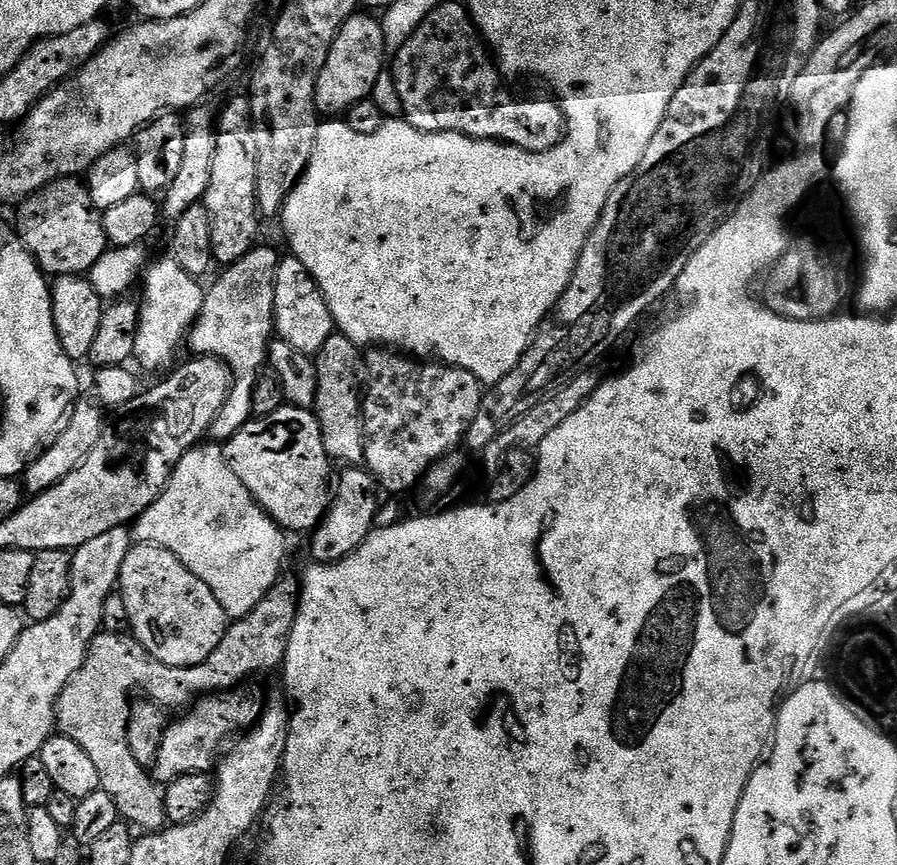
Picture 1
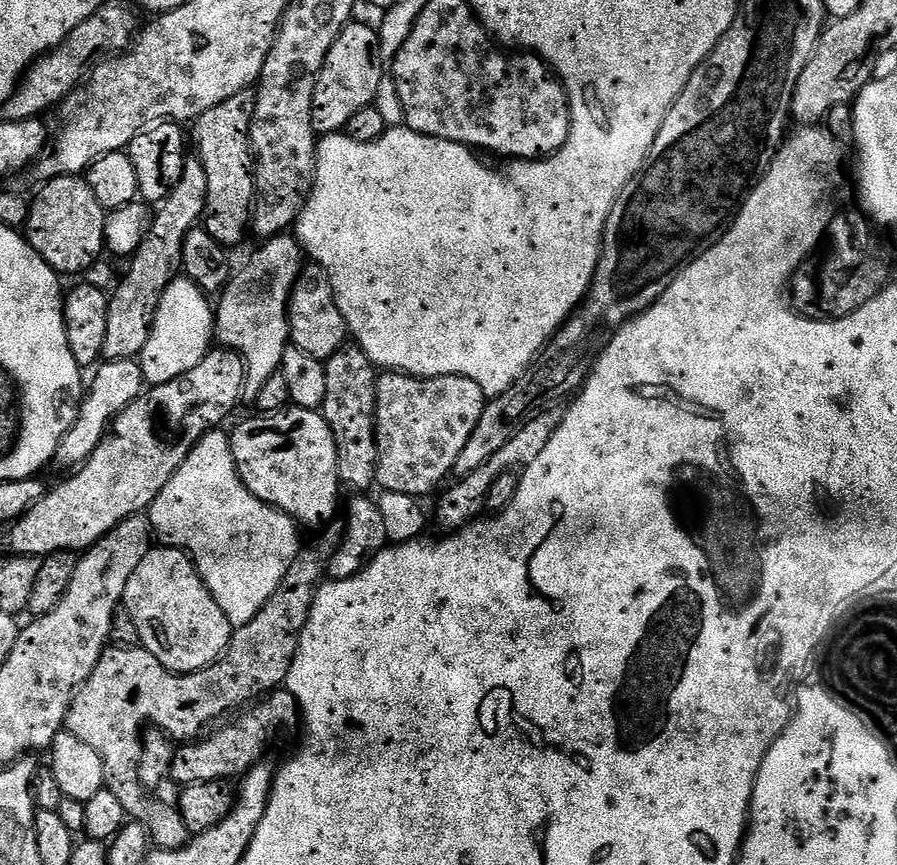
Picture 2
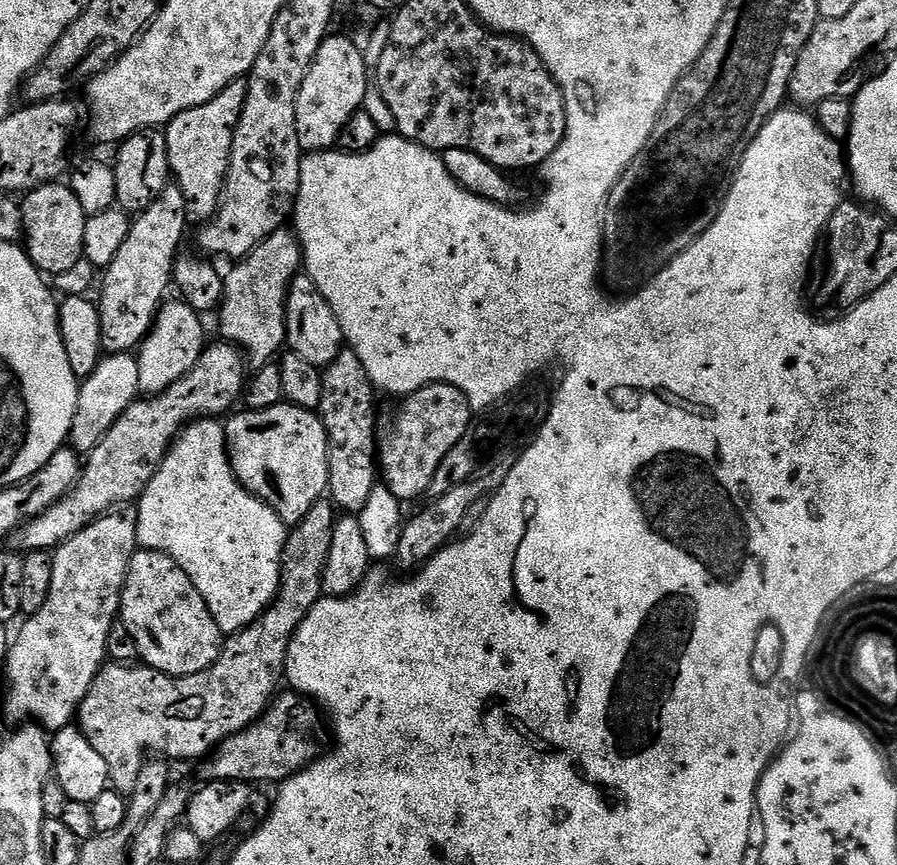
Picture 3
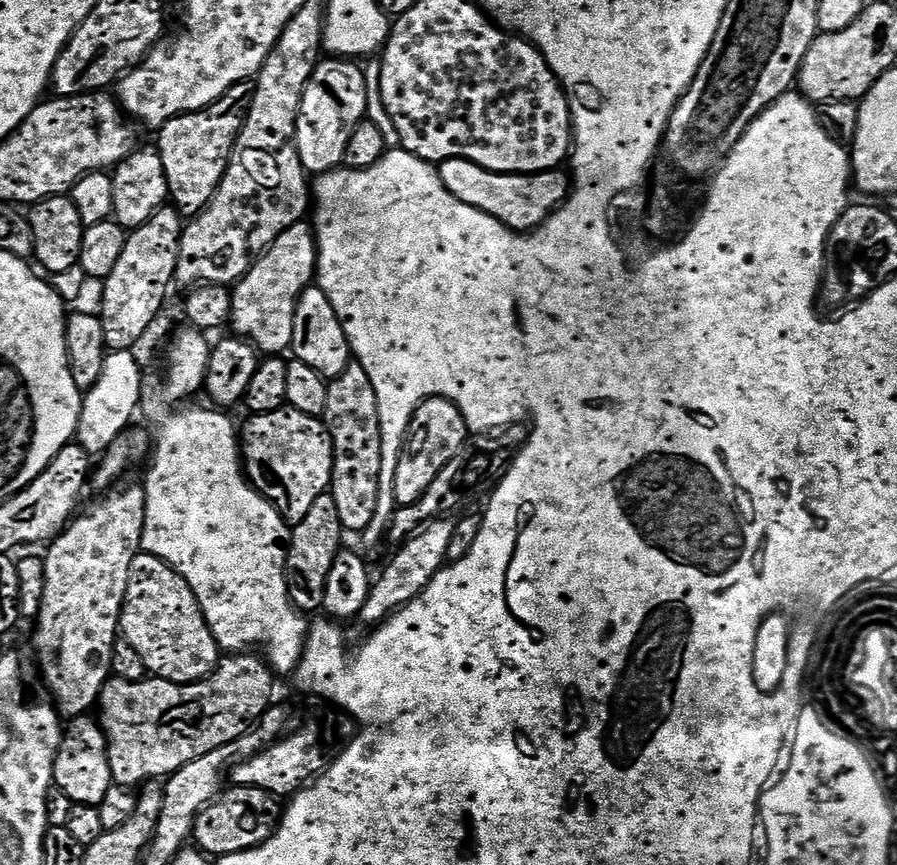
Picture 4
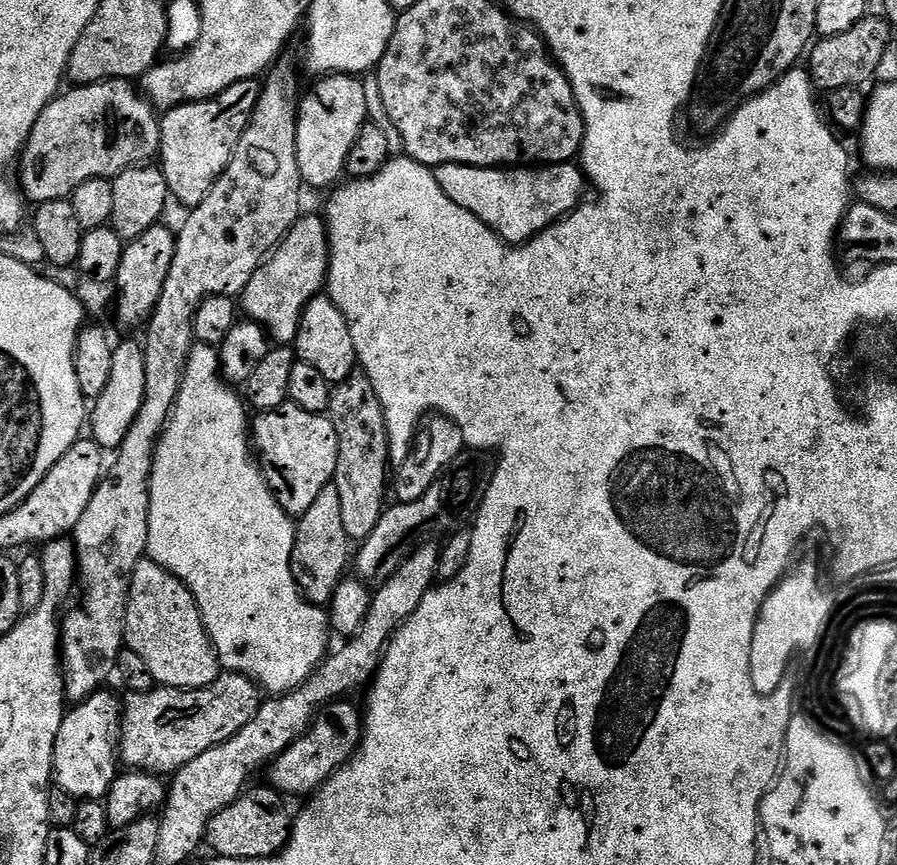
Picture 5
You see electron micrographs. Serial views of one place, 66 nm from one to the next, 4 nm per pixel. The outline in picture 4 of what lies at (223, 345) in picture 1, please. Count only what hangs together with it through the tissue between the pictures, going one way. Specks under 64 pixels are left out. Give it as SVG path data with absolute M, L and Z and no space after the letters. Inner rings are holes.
M301 222L282 230L275 242L252 263L252 269L231 289L231 331L251 340L261 353L287 353L294 338L298 298L313 283L315 275L316 234L313 225Z

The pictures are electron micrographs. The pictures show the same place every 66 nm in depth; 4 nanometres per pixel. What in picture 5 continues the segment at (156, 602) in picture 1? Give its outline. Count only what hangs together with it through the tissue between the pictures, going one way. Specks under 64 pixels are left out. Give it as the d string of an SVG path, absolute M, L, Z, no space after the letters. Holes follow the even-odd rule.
M150 559L139 560L135 570L132 572L132 584L128 587L128 609L124 612L124 638L129 649L138 654L142 661L146 662L147 669L153 674L153 678L157 685L166 688L205 688L210 686L214 681L222 675L220 667L220 658L216 655L216 648L212 644L212 640L208 637L208 631L204 629L204 616L200 613L200 607L197 606L192 592L173 572L167 572L162 566L158 566Z

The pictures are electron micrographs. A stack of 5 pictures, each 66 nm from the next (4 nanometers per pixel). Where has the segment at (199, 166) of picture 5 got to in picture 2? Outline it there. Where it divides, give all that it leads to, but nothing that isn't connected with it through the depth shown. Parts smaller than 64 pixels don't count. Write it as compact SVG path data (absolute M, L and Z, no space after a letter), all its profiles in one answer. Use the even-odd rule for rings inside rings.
M251 87L243 88L234 98L226 98L218 106L196 117L190 136L200 147L198 163L208 175L208 200L204 204L202 226L221 246L240 244L250 232L254 203L254 156L250 151L252 115L256 94Z

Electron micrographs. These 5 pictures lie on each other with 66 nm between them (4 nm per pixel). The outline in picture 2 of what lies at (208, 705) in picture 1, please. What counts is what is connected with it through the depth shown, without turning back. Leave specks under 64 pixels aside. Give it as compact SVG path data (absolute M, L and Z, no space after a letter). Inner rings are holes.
M286 690L267 693L259 703L249 707L244 714L244 721L241 722L240 728L236 724L225 723L220 726L225 728L217 727L211 734L177 747L176 757L172 763L171 783L187 786L215 780L232 782L242 778L254 765L265 759L264 751L267 750L268 743L279 734L280 728L292 728L295 724L297 727L302 720L294 694Z

